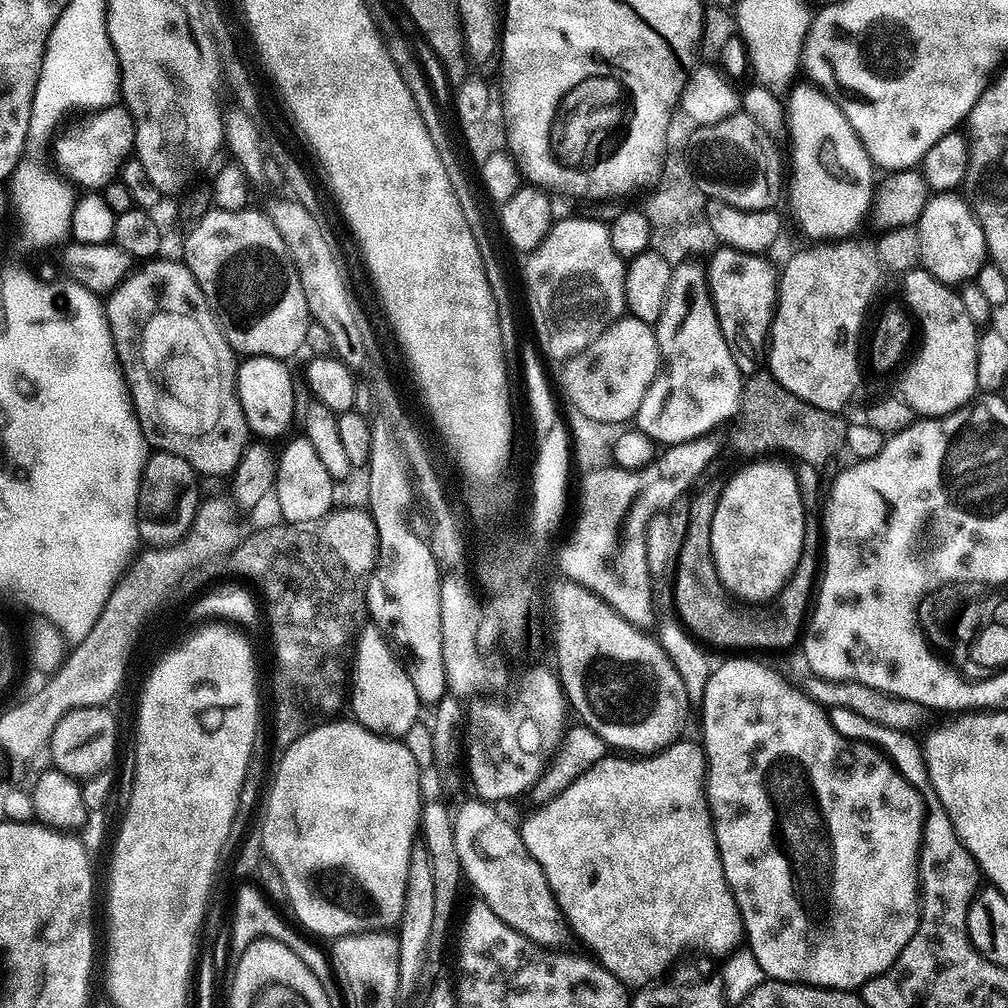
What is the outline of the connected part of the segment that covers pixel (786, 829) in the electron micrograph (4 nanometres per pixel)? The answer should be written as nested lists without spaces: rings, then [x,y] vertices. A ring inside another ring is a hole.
[[[740,654],[737,656],[740,656],[737,660],[724,660],[721,664],[717,663],[706,682],[706,690],[704,691],[704,699],[702,701],[702,707],[704,707],[704,740],[702,739],[702,747],[704,757],[708,763],[706,791],[708,793],[708,808],[712,812],[712,829],[716,835],[716,845],[722,858],[722,870],[726,874],[726,882],[734,894],[736,905],[740,911],[740,917],[744,923],[746,948],[754,954],[754,958],[758,960],[758,964],[764,971],[767,979],[781,980],[787,984],[813,984],[815,988],[863,989],[864,983],[867,980],[881,976],[896,961],[898,954],[902,954],[906,942],[910,942],[910,938],[914,938],[914,930],[918,930],[918,922],[920,921],[920,886],[916,879],[916,857],[920,855],[920,839],[924,829],[924,803],[920,795],[914,790],[914,786],[910,786],[910,782],[906,782],[906,778],[902,778],[900,771],[895,768],[888,757],[880,752],[879,749],[868,744],[848,740],[842,734],[838,734],[834,730],[832,723],[828,721],[828,712],[821,708],[819,704],[814,703],[806,693],[801,692],[795,683],[787,684],[778,673],[767,668],[766,665],[759,664],[756,660],[747,660],[744,657],[747,655]]]

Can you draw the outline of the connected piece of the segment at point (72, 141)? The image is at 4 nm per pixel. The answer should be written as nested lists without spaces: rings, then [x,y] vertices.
[[[123,106],[98,108],[87,113],[81,124],[72,124],[52,144],[59,175],[80,190],[102,190],[119,177],[120,167],[136,147],[132,116]]]

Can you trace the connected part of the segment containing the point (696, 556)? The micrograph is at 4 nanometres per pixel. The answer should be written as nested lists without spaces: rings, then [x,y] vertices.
[[[810,462],[801,463],[797,467],[799,478],[799,492],[802,494],[804,510],[804,532],[802,554],[798,558],[798,566],[792,572],[792,577],[785,584],[771,605],[772,612],[763,612],[761,605],[756,602],[741,602],[729,588],[720,580],[718,570],[714,566],[714,554],[710,546],[710,540],[688,540],[686,546],[682,545],[680,554],[674,565],[676,574],[676,609],[675,615],[681,624],[692,633],[697,641],[705,645],[713,644],[716,648],[740,648],[736,650],[748,650],[744,648],[788,648],[792,643],[799,641],[802,636],[802,629],[806,624],[806,613],[810,608],[810,601],[814,596],[814,589],[818,584],[818,557],[822,552],[822,488],[820,492],[819,469]]]

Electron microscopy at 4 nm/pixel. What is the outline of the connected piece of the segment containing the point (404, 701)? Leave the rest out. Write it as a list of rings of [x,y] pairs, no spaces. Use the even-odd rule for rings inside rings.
[[[376,626],[361,627],[358,633],[354,645],[354,667],[350,672],[350,704],[351,700],[351,715],[355,723],[380,736],[403,738],[410,726],[421,719],[418,690],[414,690],[407,667],[394,651],[389,637]]]

